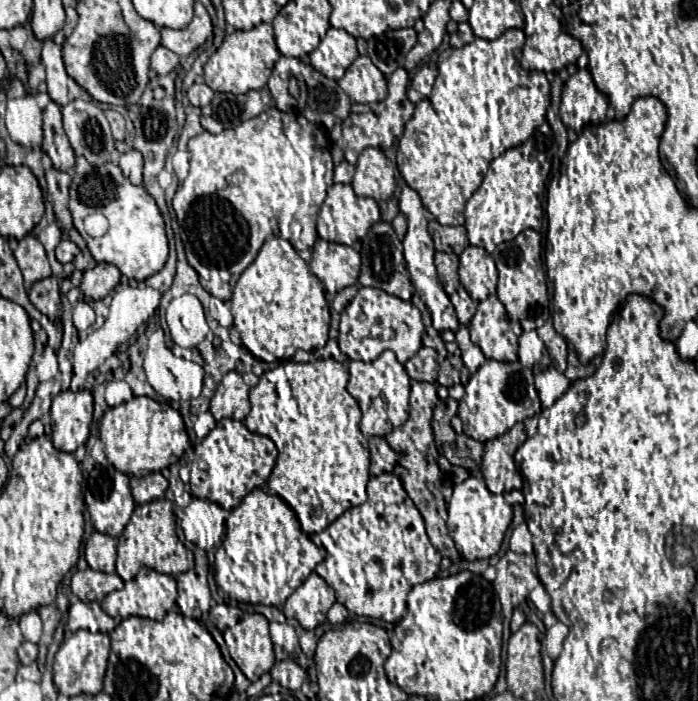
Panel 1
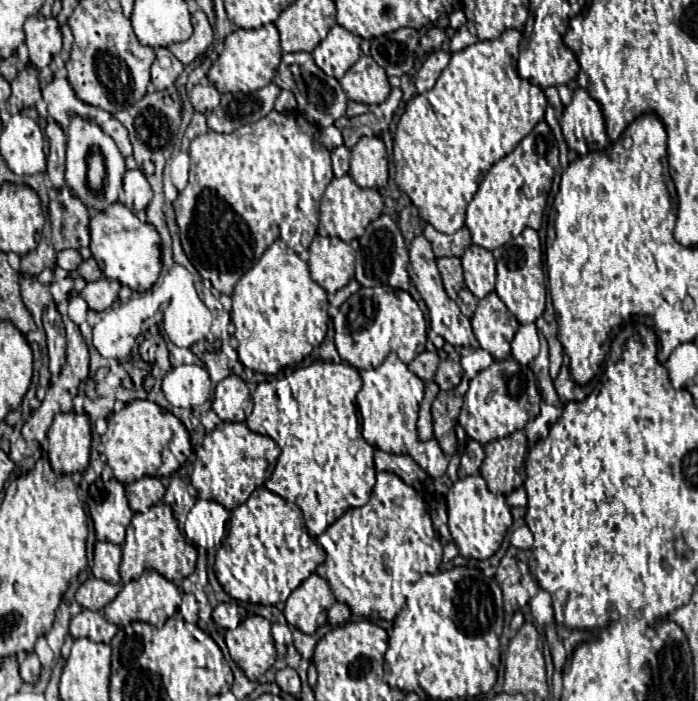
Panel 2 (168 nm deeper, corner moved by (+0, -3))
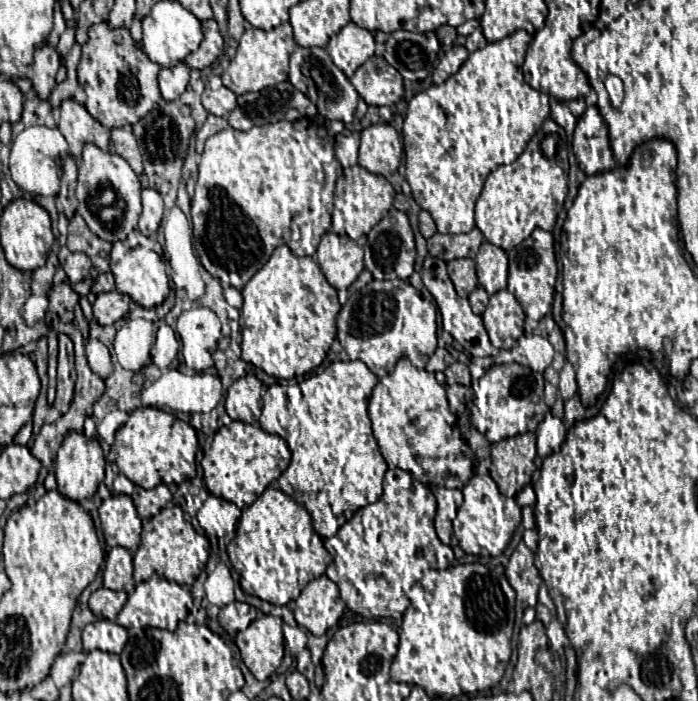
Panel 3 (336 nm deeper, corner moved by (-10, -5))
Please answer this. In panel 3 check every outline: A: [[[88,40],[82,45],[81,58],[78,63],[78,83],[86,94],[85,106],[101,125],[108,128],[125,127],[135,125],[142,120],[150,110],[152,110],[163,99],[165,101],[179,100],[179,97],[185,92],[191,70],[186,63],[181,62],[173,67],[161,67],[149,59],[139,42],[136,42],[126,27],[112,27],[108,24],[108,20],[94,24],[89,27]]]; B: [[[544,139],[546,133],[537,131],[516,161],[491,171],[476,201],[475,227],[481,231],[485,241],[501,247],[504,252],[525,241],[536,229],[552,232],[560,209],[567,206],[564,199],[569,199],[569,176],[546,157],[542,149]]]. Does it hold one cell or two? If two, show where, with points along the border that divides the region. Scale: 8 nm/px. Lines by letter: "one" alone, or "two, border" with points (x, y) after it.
A: two, border (161, 67), (158, 71), (157, 82), (162, 98)
B: one

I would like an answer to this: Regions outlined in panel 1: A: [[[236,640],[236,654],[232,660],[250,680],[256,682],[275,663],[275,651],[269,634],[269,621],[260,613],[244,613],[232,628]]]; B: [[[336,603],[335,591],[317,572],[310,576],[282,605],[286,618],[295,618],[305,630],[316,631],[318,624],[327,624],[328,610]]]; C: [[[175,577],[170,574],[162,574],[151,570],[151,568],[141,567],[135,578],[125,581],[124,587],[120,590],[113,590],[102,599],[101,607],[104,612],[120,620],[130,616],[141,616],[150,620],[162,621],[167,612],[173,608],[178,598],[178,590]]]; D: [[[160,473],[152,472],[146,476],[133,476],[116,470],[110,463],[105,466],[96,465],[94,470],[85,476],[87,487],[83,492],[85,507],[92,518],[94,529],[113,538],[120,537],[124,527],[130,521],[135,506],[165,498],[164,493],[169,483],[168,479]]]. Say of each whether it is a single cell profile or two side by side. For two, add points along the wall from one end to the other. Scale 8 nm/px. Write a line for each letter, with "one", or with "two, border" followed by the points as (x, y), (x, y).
A: one
B: one
C: one
D: two, border (129, 475), (131, 496), (137, 504)

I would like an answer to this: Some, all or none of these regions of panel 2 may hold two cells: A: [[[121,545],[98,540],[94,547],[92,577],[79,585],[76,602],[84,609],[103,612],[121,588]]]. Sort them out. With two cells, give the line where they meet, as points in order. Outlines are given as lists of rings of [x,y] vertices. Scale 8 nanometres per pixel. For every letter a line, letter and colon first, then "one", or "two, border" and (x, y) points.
A: two, border (92, 577), (106, 581), (120, 584)

